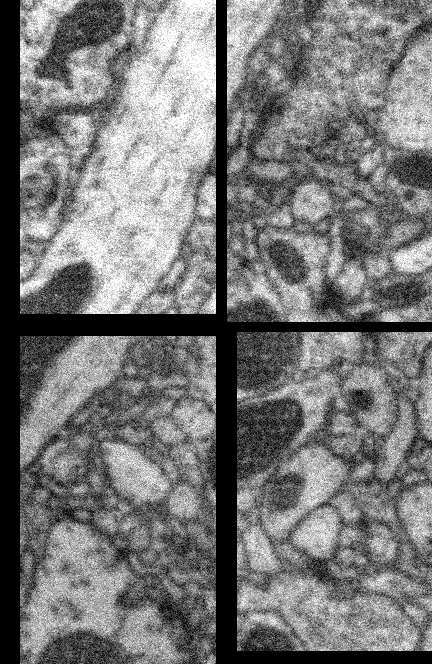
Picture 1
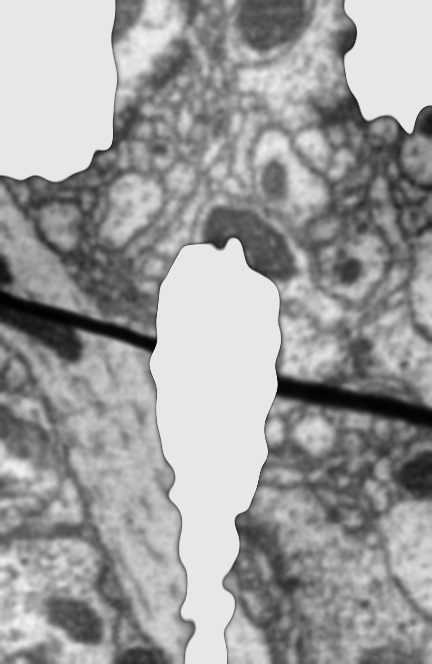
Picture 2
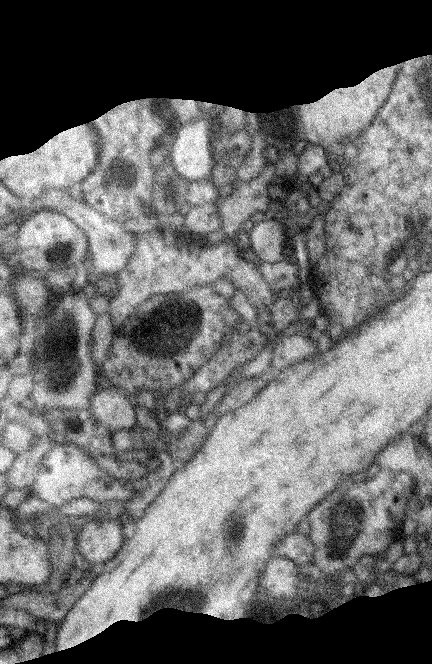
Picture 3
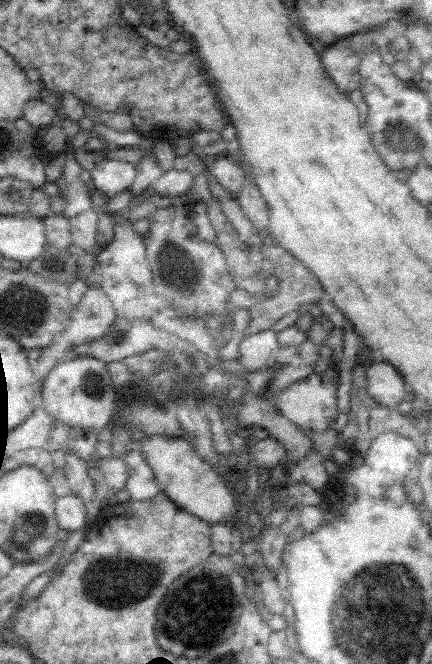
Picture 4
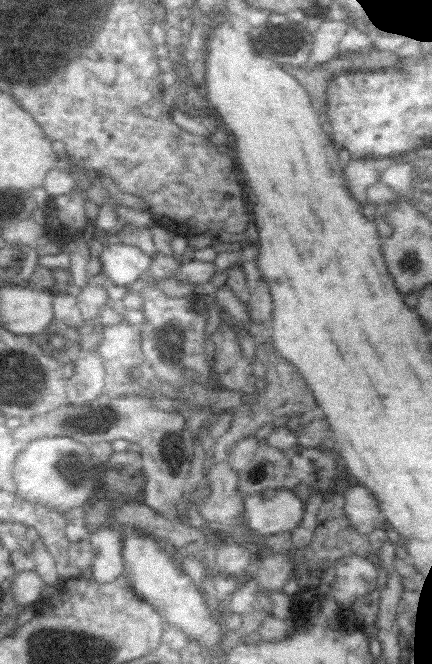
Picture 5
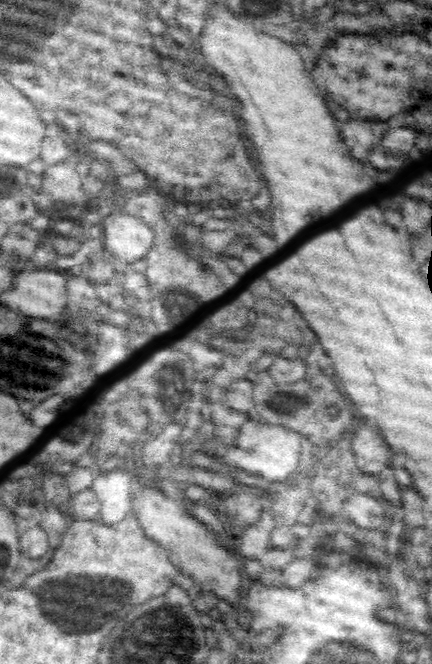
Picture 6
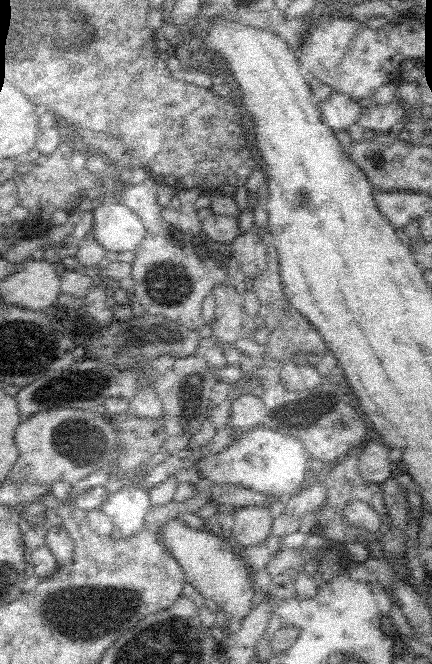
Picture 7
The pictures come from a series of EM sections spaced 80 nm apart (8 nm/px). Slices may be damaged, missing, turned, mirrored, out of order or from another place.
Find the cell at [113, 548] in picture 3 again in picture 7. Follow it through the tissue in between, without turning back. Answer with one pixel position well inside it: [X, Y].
[375, 466]

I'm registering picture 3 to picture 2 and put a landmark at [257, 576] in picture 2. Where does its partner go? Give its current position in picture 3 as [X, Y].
[409, 254]

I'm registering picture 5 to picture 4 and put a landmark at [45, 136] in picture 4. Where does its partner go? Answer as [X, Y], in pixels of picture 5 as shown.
[64, 209]

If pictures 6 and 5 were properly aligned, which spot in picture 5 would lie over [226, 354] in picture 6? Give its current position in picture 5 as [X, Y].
[230, 416]

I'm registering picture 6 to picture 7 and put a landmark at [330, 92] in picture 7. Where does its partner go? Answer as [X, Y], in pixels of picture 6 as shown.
[343, 110]

